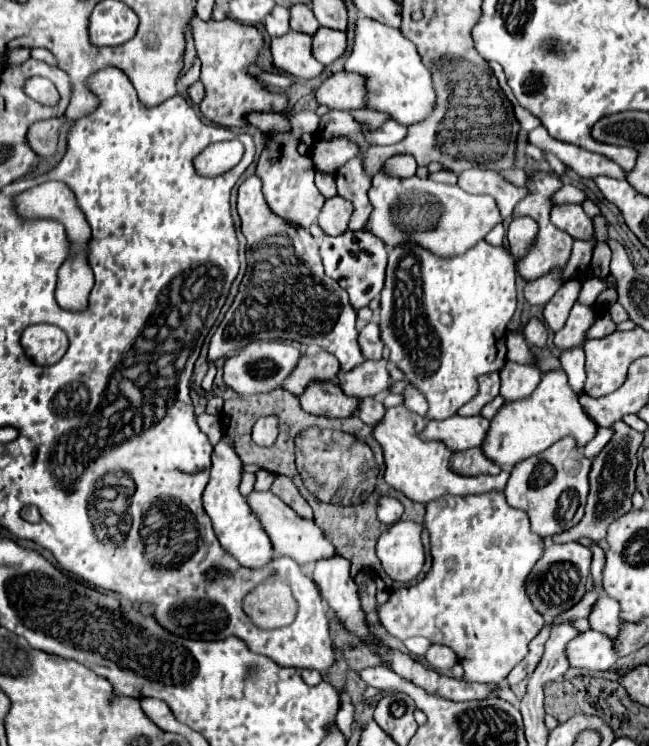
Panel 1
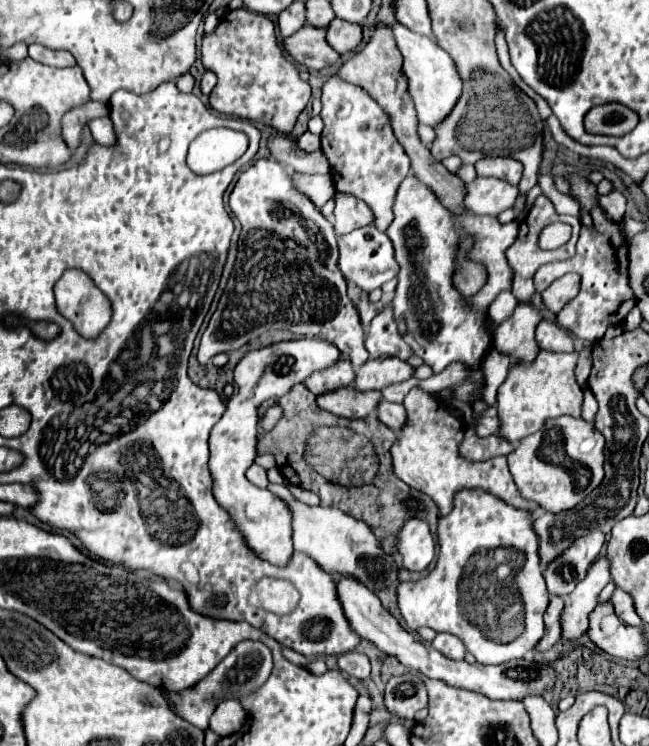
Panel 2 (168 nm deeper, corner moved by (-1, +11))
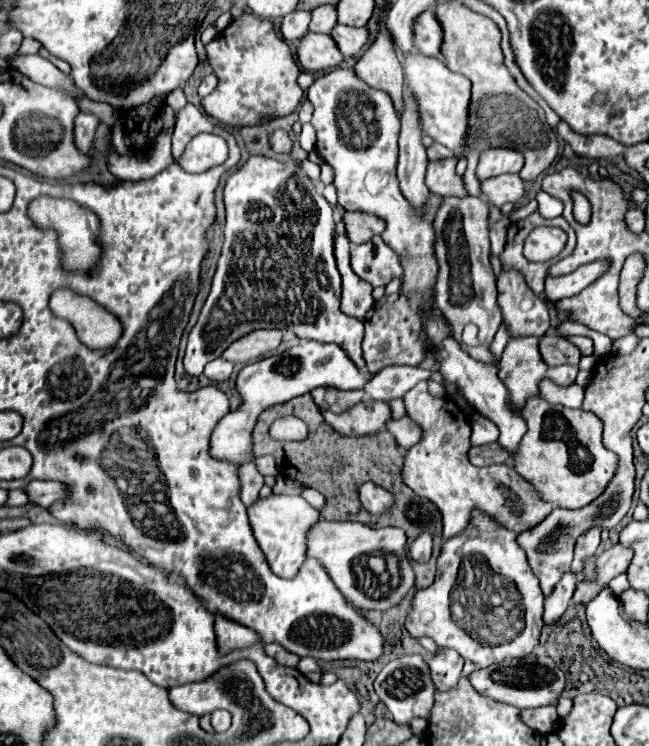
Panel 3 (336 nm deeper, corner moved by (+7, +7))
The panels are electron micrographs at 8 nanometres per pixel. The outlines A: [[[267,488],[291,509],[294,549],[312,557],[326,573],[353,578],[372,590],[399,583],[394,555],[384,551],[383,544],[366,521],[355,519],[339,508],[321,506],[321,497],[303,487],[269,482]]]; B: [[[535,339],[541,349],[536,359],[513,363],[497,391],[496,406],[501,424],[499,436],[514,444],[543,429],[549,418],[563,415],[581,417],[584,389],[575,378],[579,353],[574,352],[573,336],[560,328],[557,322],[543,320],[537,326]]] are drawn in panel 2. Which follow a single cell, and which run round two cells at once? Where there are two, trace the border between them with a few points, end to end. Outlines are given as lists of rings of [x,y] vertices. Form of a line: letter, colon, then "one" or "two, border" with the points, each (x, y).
A: two, border (287, 483), (285, 486), (295, 498), (310, 506), (320, 505)
B: two, border (541, 350), (557, 352), (573, 352)

